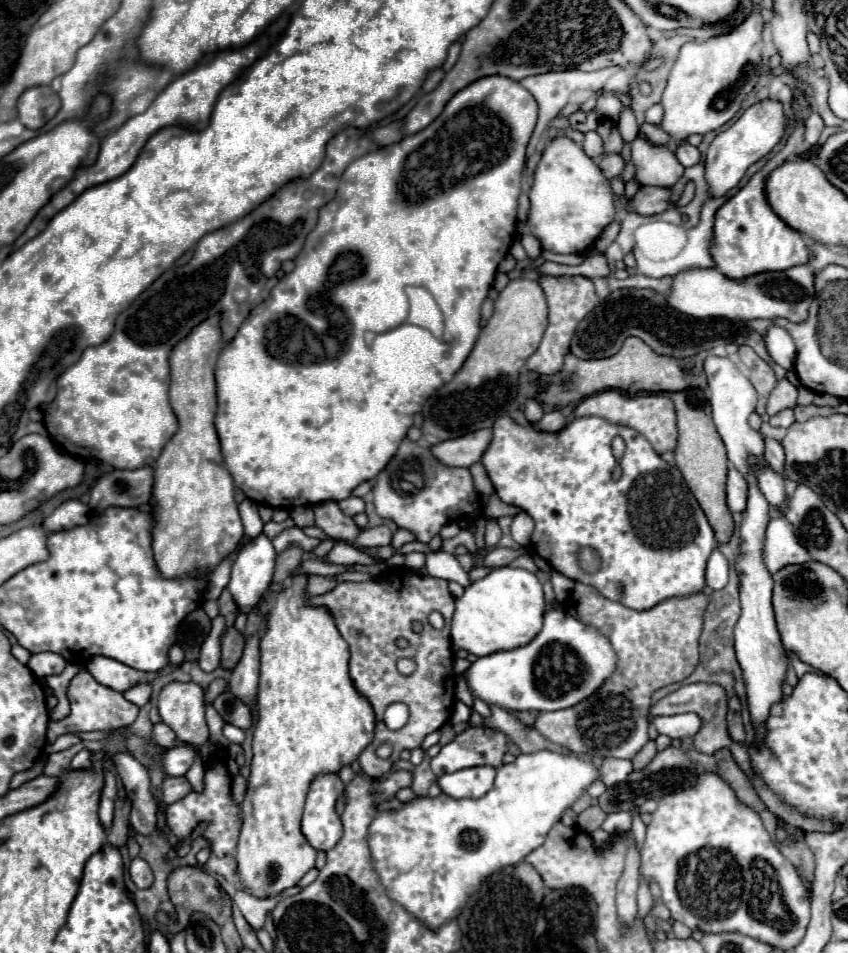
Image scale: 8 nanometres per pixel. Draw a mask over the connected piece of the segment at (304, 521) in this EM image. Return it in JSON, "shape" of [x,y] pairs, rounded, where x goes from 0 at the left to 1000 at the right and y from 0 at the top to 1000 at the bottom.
{"shape":[[[356,531],[356,533],[347,533],[342,537],[342,544],[347,546],[347,550],[351,554],[361,554],[361,552],[370,552],[370,537],[366,531]]]}

